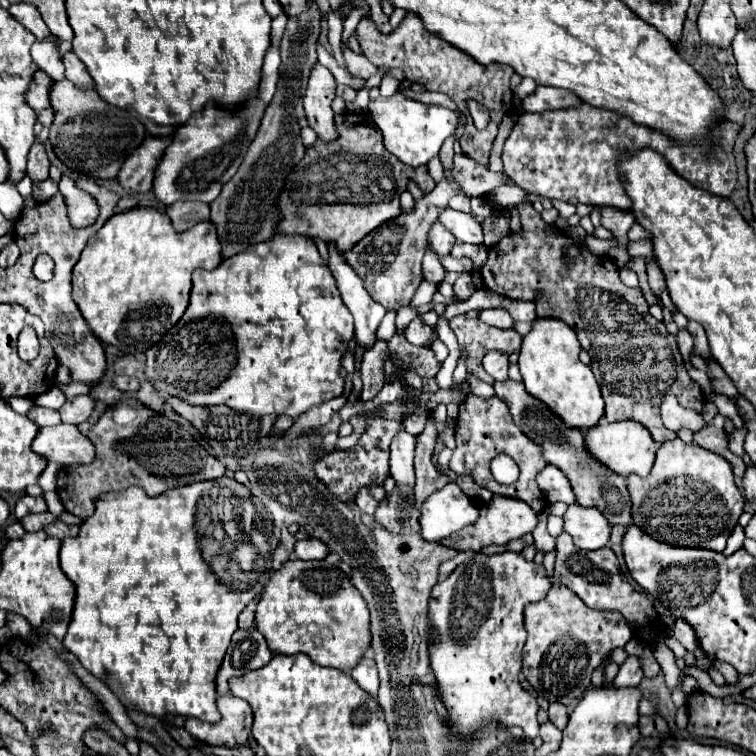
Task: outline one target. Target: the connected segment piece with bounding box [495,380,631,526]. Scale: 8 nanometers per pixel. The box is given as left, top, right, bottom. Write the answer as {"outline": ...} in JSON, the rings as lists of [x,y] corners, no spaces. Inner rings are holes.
{"outline":[[[513,380],[495,382],[495,394],[503,402],[507,402],[513,422],[523,432],[527,432],[527,436],[531,436],[531,440],[541,444],[545,460],[549,460],[549,464],[555,464],[559,470],[563,470],[567,474],[567,478],[573,486],[573,492],[577,496],[577,502],[581,506],[593,506],[593,508],[601,510],[611,526],[629,526],[631,524],[631,498],[627,492],[625,478],[615,476],[613,472],[607,472],[607,468],[603,468],[603,464],[595,464],[595,460],[591,460],[591,456],[587,456],[587,452],[583,448],[583,434],[579,430],[567,428],[559,418],[555,418],[555,414],[543,402],[529,396],[525,392],[523,382],[513,382]]]}

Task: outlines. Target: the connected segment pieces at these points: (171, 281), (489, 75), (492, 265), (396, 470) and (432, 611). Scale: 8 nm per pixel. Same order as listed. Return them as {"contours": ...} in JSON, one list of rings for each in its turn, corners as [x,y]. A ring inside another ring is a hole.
{"contours":[[[[133,208],[113,214],[111,220],[91,238],[73,268],[73,300],[77,302],[89,328],[105,344],[117,346],[123,354],[145,352],[183,316],[189,304],[191,272],[195,268],[217,268],[221,264],[221,244],[211,220],[199,222],[185,232],[175,232],[171,218],[157,208]]],[[[407,12],[407,16],[403,18],[403,22],[399,24],[399,28],[393,30],[391,34],[387,34],[387,36],[377,30],[377,26],[371,22],[369,16],[365,16],[359,22],[359,26],[357,26],[357,38],[359,38],[363,54],[375,66],[401,68],[405,72],[407,80],[419,82],[427,90],[443,92],[443,94],[447,94],[455,102],[477,100],[481,104],[485,104],[485,108],[491,114],[489,126],[485,130],[475,130],[471,126],[465,132],[465,138],[459,140],[459,144],[461,144],[463,154],[471,156],[473,160],[485,164],[485,166],[489,164],[489,154],[491,154],[493,140],[497,136],[497,126],[501,124],[503,116],[511,114],[513,108],[515,108],[515,104],[513,104],[513,92],[511,92],[511,86],[509,86],[509,80],[511,80],[511,76],[513,76],[515,70],[507,68],[505,64],[487,64],[487,66],[477,64],[475,60],[471,60],[471,56],[467,56],[465,52],[461,52],[453,44],[449,44],[443,38],[439,38],[439,36],[431,34],[429,30],[425,30],[423,22],[413,12]]],[[[519,204],[521,224],[525,234],[509,234],[499,244],[489,250],[489,258],[481,270],[483,284],[491,292],[497,292],[511,300],[529,300],[537,306],[537,318],[557,318],[569,324],[581,342],[581,348],[591,356],[591,370],[601,386],[603,400],[605,400],[605,420],[607,422],[621,422],[621,420],[635,420],[643,424],[657,444],[675,438],[673,432],[663,428],[659,420],[659,406],[663,396],[673,394],[677,400],[695,412],[703,412],[705,396],[697,382],[685,370],[685,362],[677,348],[677,342],[671,334],[667,334],[665,324],[655,320],[649,314],[649,304],[639,288],[629,288],[619,280],[619,268],[609,256],[595,256],[583,244],[573,242],[569,236],[559,234],[555,226],[547,226],[539,212],[533,210],[531,204]],[[563,246],[569,248],[567,256],[563,254]],[[643,324],[647,324],[647,334],[657,332],[655,338],[643,338]]],[[[401,428],[391,442],[391,458],[389,458],[391,476],[397,480],[397,484],[415,486],[413,452],[415,452],[415,436],[411,436],[405,428]]],[[[517,552],[503,554],[475,554],[475,558],[467,564],[459,564],[455,572],[439,582],[429,600],[429,622],[433,632],[431,652],[431,668],[439,682],[443,704],[451,716],[451,720],[459,728],[471,728],[473,732],[483,730],[489,722],[497,722],[503,726],[519,726],[525,730],[529,738],[535,738],[539,732],[537,722],[537,700],[525,692],[519,684],[521,672],[521,652],[527,640],[527,632],[523,626],[523,608],[529,602],[543,600],[551,588],[551,580],[543,564],[527,562]]]]}

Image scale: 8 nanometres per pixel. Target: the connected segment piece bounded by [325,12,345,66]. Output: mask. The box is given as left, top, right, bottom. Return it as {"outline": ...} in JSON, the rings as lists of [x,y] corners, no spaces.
{"outline":[[[329,12],[327,16],[327,24],[329,24],[329,44],[333,46],[333,52],[335,52],[335,58],[339,60],[341,66],[343,64],[343,56],[341,56],[341,32],[343,32],[343,20],[335,14],[335,12]]]}

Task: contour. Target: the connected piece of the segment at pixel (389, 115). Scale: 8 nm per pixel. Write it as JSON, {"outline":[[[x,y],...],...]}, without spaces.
{"outline":[[[393,94],[389,98],[379,96],[377,100],[371,100],[369,112],[385,136],[387,152],[391,152],[411,168],[427,164],[433,156],[437,156],[441,150],[441,144],[445,142],[445,138],[453,134],[457,126],[457,114],[453,110],[435,106],[435,104],[421,104],[421,102],[409,100],[403,94]]]}

